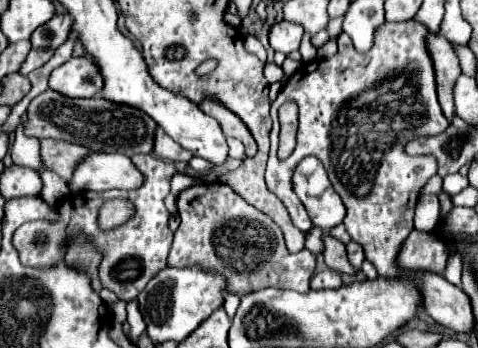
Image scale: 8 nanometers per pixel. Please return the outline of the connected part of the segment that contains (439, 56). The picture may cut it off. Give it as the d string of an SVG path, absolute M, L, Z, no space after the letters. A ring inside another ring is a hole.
M435 33L427 35L427 49L433 57L435 65L435 75L437 75L437 95L439 95L439 105L445 113L445 117L451 121L455 115L453 109L453 81L461 75L459 67L459 57L455 53L455 47L445 39Z

